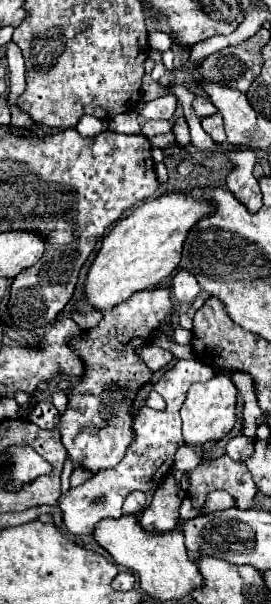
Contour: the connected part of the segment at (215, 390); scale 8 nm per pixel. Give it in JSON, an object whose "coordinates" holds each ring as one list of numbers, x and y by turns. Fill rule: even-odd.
{"coordinates":[[216,374,210,382,204,382,204,384,192,384,180,408,184,442,190,446,202,446,204,442,222,440,234,428,238,420,236,418,236,402,238,402,236,394,238,390,234,388,230,376,226,374]]}

